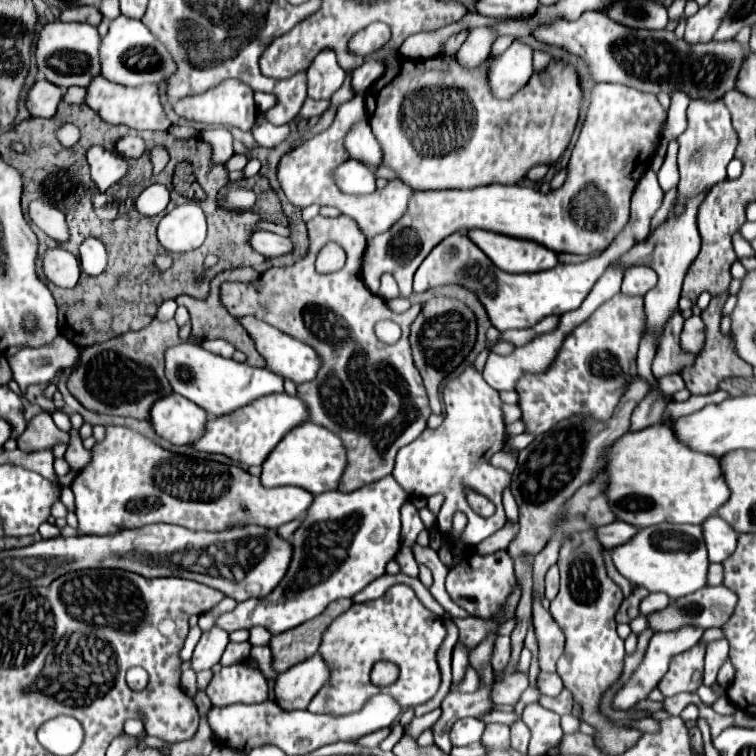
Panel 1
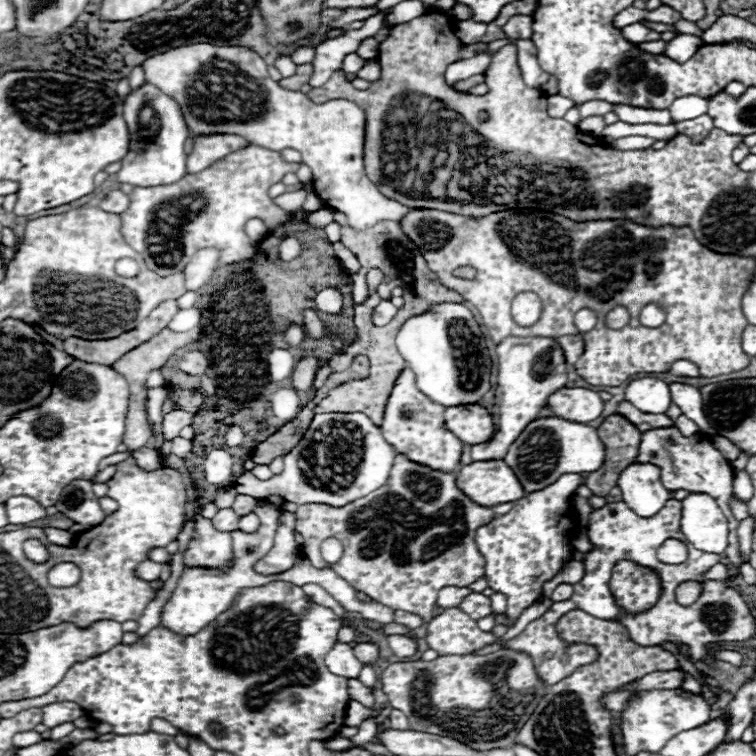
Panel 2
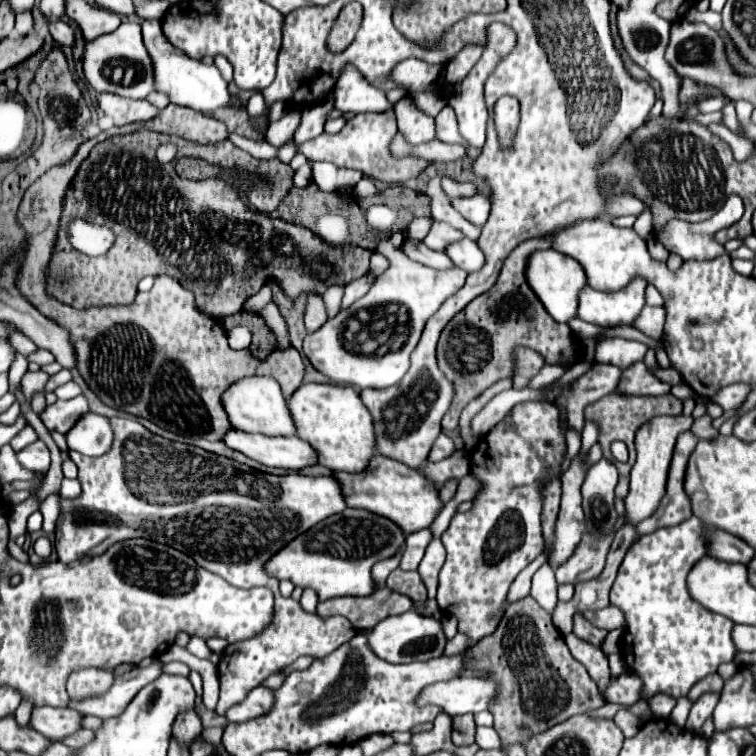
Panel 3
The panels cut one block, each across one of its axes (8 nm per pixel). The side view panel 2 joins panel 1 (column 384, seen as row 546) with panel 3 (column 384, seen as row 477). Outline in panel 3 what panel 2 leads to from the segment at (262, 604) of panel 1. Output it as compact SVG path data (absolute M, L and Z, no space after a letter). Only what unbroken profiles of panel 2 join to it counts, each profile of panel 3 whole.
M398 554L398 556L392 556L392 558L388 558L388 560L378 562L378 564L374 566L374 572L372 572L374 580L376 580L380 586L384 586L384 582L386 582L388 574L398 566L398 562L400 562L400 554Z

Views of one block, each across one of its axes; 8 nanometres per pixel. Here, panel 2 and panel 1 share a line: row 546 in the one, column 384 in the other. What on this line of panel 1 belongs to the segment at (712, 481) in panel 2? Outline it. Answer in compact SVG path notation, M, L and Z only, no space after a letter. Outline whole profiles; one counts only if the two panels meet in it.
M380 728L378 732L370 732L370 734L362 736L362 738L360 738L360 744L362 744L362 746L378 746L388 734L390 734L388 728Z

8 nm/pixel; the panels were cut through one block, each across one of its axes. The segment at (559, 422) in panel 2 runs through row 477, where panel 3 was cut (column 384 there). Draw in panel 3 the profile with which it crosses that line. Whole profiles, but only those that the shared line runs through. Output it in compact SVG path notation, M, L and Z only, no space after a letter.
M346 508L294 538L286 548L270 558L266 570L278 580L290 580L296 586L314 588L320 600L336 596L370 596L378 590L372 580L374 564L396 556L404 542L406 536L402 528L392 520L362 508Z

